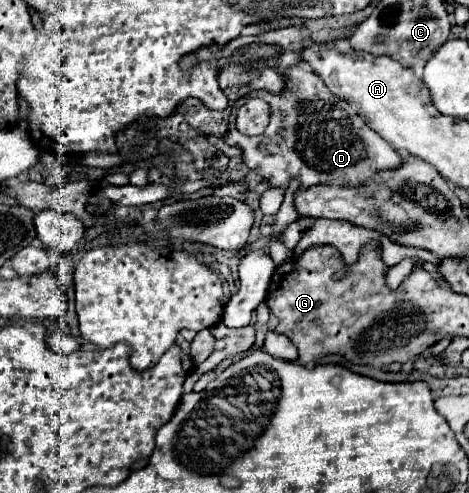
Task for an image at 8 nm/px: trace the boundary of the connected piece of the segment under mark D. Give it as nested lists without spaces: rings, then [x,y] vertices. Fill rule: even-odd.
[[[291,66],[283,72],[283,78],[285,90],[277,96],[267,90],[257,90],[259,98],[271,102],[269,128],[261,136],[245,136],[235,128],[235,114],[231,114],[229,132],[223,138],[229,146],[239,148],[243,162],[253,172],[267,178],[271,186],[287,188],[293,176],[301,180],[301,188],[313,184],[357,186],[381,170],[401,166],[401,156],[359,116],[341,120],[325,118],[325,106],[333,106],[335,98],[313,70],[307,66]]]

